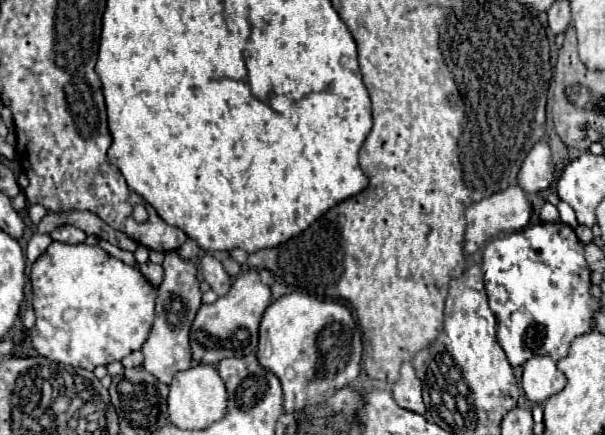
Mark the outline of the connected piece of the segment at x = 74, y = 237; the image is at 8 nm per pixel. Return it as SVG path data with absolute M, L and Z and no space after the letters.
M70 224L60 226L60 228L54 230L50 236L52 236L54 240L70 242L70 244L78 244L78 242L84 242L84 240L86 240L86 232L80 230L80 228L76 228L76 226L70 226Z

